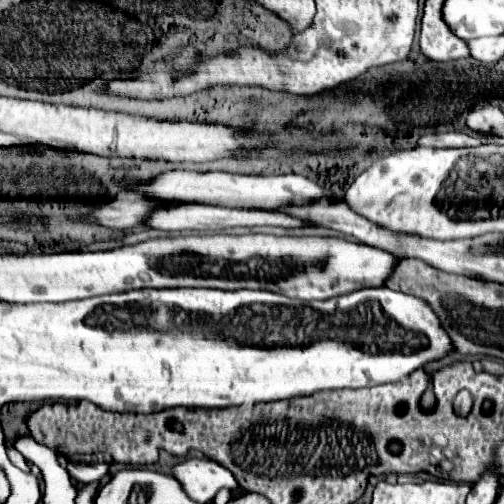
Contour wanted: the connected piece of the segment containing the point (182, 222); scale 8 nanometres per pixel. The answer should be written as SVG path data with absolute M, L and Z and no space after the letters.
M160 204L148 220L144 220L146 226L156 230L224 230L230 226L282 226L282 228L296 228L306 226L306 222L292 218L288 214L278 212L262 212L262 210L240 210L240 208L226 208L226 206L214 206L214 204Z

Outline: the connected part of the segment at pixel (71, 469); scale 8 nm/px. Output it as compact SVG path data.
M68 462L66 470L76 482L88 484L88 482L100 480L108 472L108 464L76 464L76 462Z

